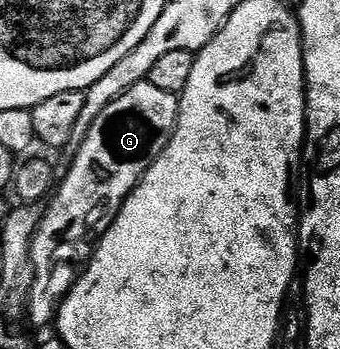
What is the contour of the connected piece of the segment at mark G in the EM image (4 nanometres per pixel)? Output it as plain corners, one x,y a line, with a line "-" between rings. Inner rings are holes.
149,81
137,83
120,97
116,97
116,101
112,101
112,105
108,105
108,109
104,109
104,113
100,113
96,121
92,121
88,137
84,137
80,149
73,152
74,164
71,165
66,180
57,184
52,198
45,204
42,220
30,246
32,278
28,288
30,300
26,303
26,311
36,326
42,327
45,323
55,322
62,300
70,292
90,258
94,256
95,244
112,225
124,201
132,194
135,185
144,177
147,169
154,164
156,157
164,153
178,120
178,101
179,96
164,93

